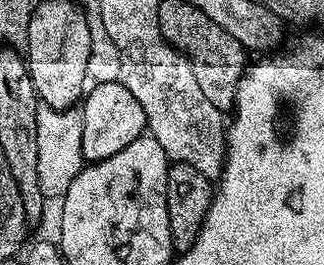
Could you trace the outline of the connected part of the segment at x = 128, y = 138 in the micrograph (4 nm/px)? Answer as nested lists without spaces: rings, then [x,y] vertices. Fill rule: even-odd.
[[[119,81],[94,84],[91,89],[91,92],[89,89],[85,93],[80,104],[82,159],[86,162],[112,158],[112,154],[120,154],[120,150],[124,150],[124,146],[136,142],[136,138],[143,136],[148,128],[144,106],[140,106],[140,102],[136,102],[132,90],[128,90]]]

